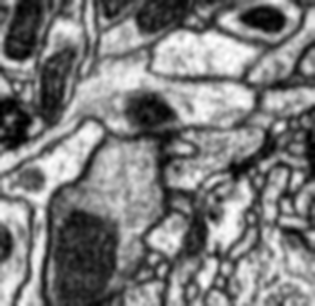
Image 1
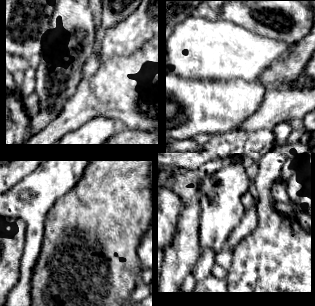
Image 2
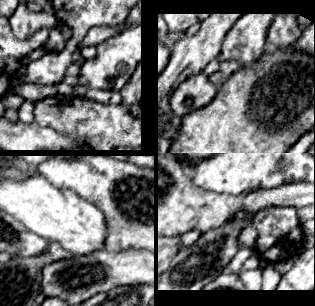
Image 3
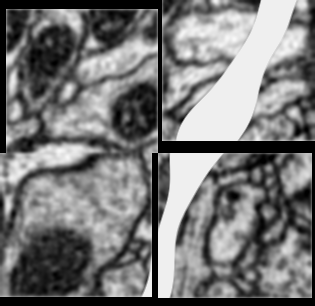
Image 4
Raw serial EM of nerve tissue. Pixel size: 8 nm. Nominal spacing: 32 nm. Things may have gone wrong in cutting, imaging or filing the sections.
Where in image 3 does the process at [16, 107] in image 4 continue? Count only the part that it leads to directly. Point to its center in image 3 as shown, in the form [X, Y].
[247, 236]

